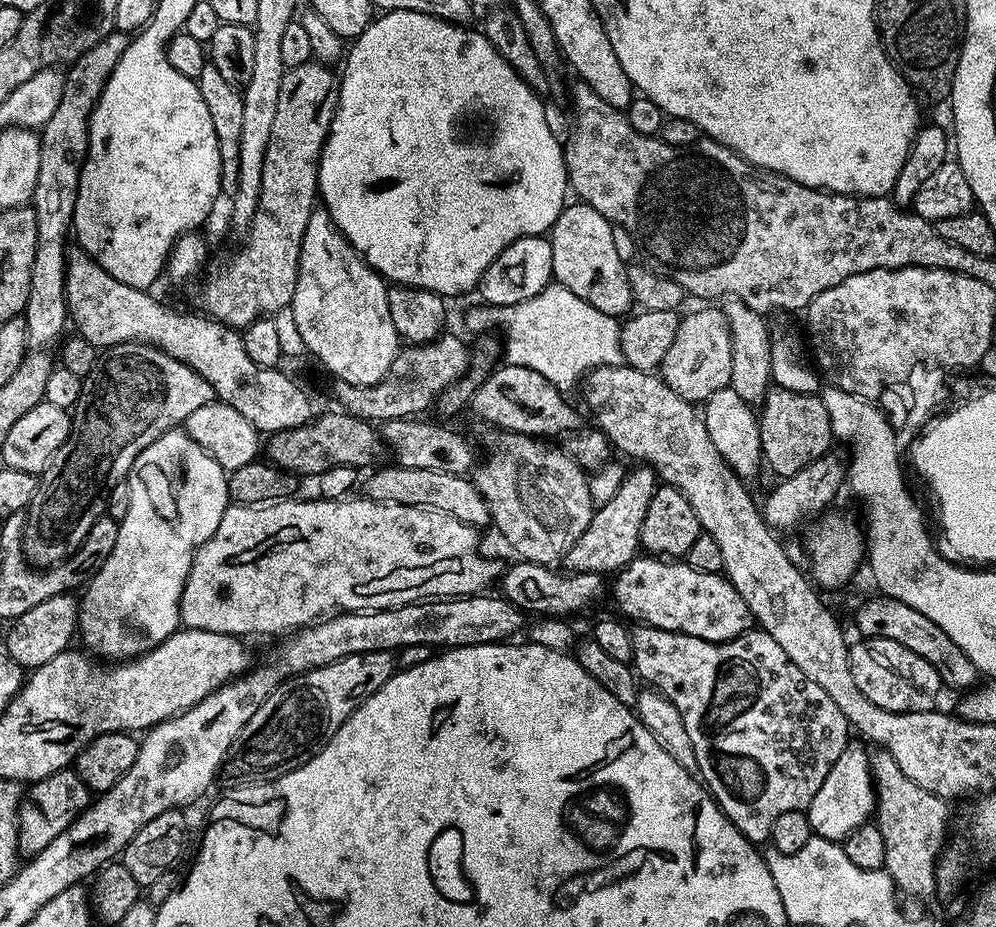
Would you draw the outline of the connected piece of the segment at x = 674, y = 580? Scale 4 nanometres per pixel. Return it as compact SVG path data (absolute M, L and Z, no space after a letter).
M640 554L625 568L615 573L614 580L616 580L616 585L613 588L611 585L610 596L612 592L617 606L620 607L619 615L629 621L636 620L632 622L643 622L650 628L681 632L690 634L694 638L709 640L712 644L723 644L725 640L736 640L743 636L754 624L752 612L742 600L742 594L734 590L727 576L718 572L702 574L702 570L694 570L687 562Z

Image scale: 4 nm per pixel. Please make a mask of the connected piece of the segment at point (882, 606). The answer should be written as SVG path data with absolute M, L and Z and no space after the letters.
M883 594L875 595L870 597L856 612L856 628L860 631L861 637L886 638L914 650L914 654L918 654L918 658L926 658L926 662L930 662L930 666L934 666L934 670L938 670L941 685L945 689L953 688L956 694L977 687L978 669L974 666L974 662L970 662L970 658L966 658L962 646L958 646L958 642L954 642L954 638L950 638L950 634L946 634L946 630L942 630L942 626L930 622L930 618L926 618L926 614L914 610L914 606L906 606L906 602L902 602L898 598L890 598Z

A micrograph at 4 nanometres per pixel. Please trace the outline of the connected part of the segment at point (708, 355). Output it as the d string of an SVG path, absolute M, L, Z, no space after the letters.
M700 306L697 312L685 315L678 326L678 334L674 334L674 343L670 346L670 351L666 353L666 358L662 358L658 375L661 380L678 394L678 398L686 398L690 402L706 402L718 390L729 387L730 370L732 369L732 335L728 329L728 323L723 311L716 306Z

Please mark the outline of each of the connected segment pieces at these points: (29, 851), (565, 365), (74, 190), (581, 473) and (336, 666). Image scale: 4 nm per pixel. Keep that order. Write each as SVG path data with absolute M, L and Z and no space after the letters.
M71 767L37 780L29 788L32 789L29 792L27 789L26 798L21 799L16 818L16 843L19 851L23 855L25 852L25 857L31 858L50 846L50 842L54 842L54 838L58 838L62 830L66 830L80 817L90 803L90 790Z
M549 283L534 298L526 302L511 304L505 308L499 306L479 306L472 308L464 316L464 324L472 334L488 334L492 328L504 328L502 335L502 356L505 361L514 366L526 366L530 370L538 370L542 378L549 380L559 392L571 393L571 388L581 383L589 372L602 366L621 363L624 359L620 349L621 321L610 314L602 314L602 310L594 310L590 302L582 302L578 294L566 290L561 284Z
M114 30L109 36L102 38L98 46L90 46L86 54L79 56L70 65L64 72L62 98L58 98L54 115L38 132L38 186L34 186L30 201L30 207L36 215L34 270L30 270L30 298L26 298L23 315L26 318L28 346L32 350L47 349L50 346L48 344L58 336L65 335L64 327L69 327L70 324L66 302L66 270L70 247L68 236L70 240L70 233L74 228L72 215L78 198L80 170L84 166L85 156L88 155L88 118L96 109L96 103L110 74L114 74L118 58L126 54L129 39L129 33Z
M488 430L484 436L484 444L488 447L488 457L485 460L483 457L475 465L470 479L486 502L494 528L496 524L497 530L504 535L505 542L520 555L517 557L521 561L549 566L563 561L570 546L574 546L574 542L582 538L586 526L590 526L592 521L594 505L589 473L585 472L580 463L563 447L555 448L552 445L555 443L544 438L503 430Z
M363 652L336 660L321 668L283 680L254 710L254 718L242 726L222 765L232 782L273 780L302 766L350 718L350 714L374 690L397 671L391 652Z

